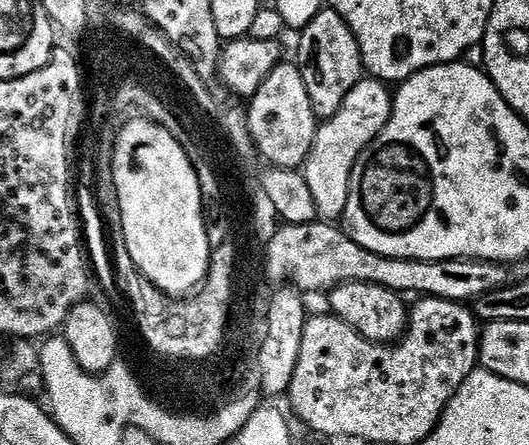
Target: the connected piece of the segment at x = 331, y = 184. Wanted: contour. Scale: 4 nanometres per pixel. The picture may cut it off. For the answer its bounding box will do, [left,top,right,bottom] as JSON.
[302,77,393,221]

